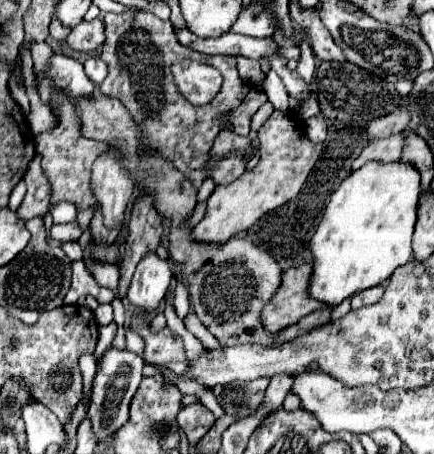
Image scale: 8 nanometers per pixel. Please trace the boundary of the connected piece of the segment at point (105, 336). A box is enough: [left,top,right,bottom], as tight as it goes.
[94,322,117,356]

